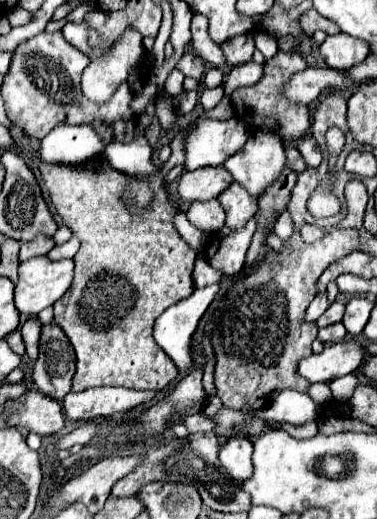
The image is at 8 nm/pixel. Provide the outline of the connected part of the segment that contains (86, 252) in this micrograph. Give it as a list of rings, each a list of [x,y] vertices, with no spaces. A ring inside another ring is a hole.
[[[95,156],[83,168],[41,162],[39,170],[57,214],[81,242],[81,248],[73,258],[75,276],[71,290],[67,290],[67,294],[53,306],[55,322],[67,334],[77,354],[77,372],[73,376],[71,390],[83,392],[95,386],[125,386],[133,390],[165,388],[177,376],[177,366],[155,344],[153,324],[171,304],[191,296],[195,290],[191,274],[197,252],[179,236],[173,224],[173,218],[179,210],[169,202],[163,190],[161,174],[151,176],[151,188],[155,190],[155,202],[151,204],[151,210],[143,210],[141,216],[133,216],[129,206],[121,202],[121,192],[129,176],[111,168],[103,156]]]

